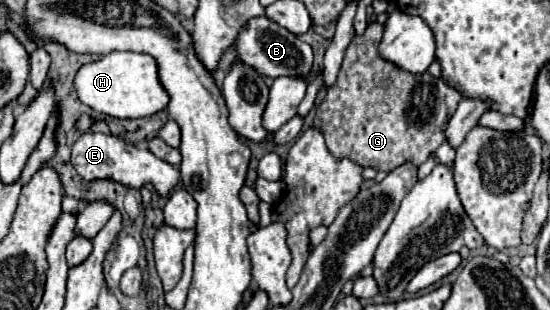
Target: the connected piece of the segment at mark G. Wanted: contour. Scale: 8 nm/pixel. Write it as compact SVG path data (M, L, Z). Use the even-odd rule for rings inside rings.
M368 24L362 36L354 36L344 52L344 62L340 66L336 82L326 90L326 96L316 108L314 128L322 132L328 150L336 158L350 158L354 164L362 168L374 168L390 172L400 164L412 162L422 164L426 162L436 148L444 142L444 128L456 112L456 104L460 102L460 92L450 88L442 78L432 78L428 72L424 74L410 74L400 70L398 66L382 60L378 56L378 44L382 38L382 24Z

